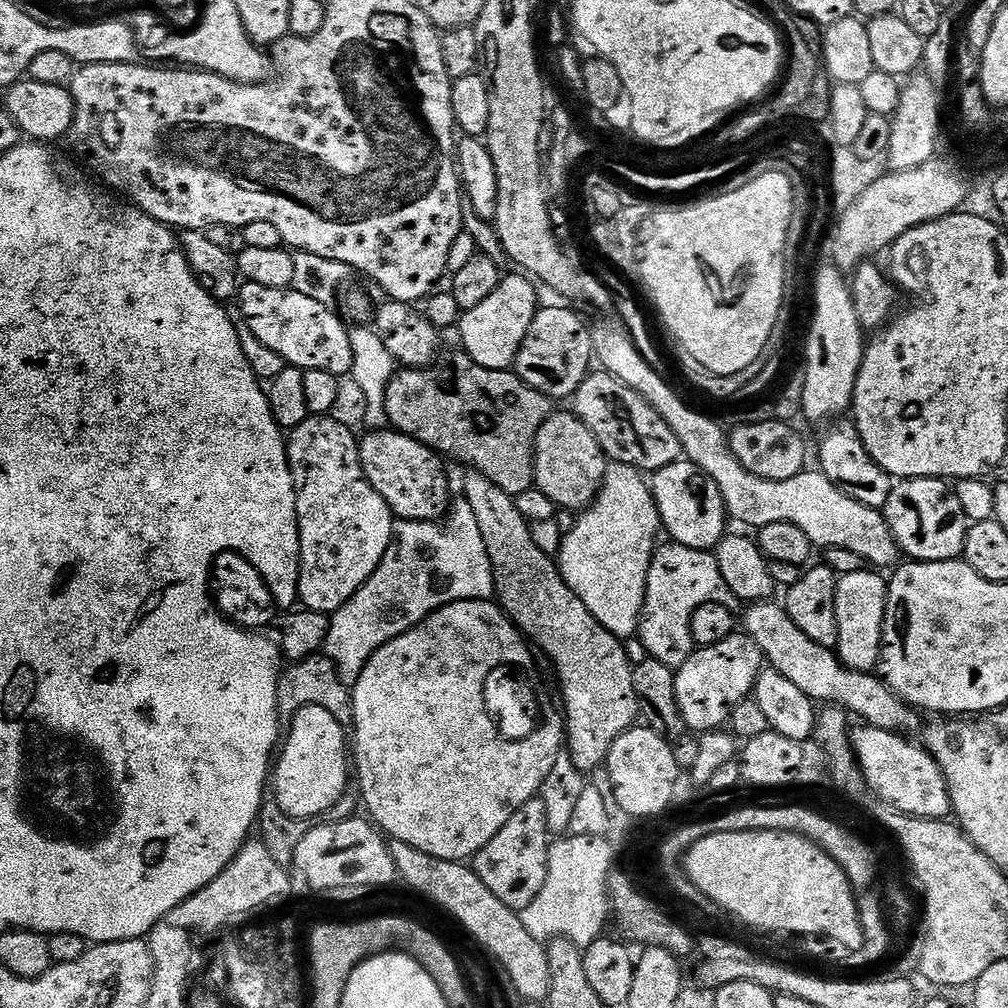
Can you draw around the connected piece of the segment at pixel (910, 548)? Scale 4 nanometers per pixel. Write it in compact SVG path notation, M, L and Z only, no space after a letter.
M931 476L901 479L884 503L882 515L897 549L903 555L905 552L909 561L942 562L963 557L970 521L947 479Z

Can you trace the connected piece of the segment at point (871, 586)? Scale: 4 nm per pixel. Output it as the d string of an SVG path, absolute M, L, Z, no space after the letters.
M879 571L852 572L836 585L838 642L835 651L841 664L850 672L872 674L880 664L880 647L884 644L884 619L888 616L888 588Z

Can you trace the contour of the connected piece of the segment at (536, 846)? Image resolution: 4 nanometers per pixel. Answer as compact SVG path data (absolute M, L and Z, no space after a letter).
M538 801L529 802L518 822L507 824L482 851L471 857L470 867L511 908L523 910L527 904L535 905L539 891L546 885L548 870L544 865L544 824L540 824Z

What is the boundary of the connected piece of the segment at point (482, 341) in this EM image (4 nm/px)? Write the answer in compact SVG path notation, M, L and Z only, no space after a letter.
M512 276L504 281L501 279L495 292L478 303L476 309L465 311L460 316L461 320L459 317L458 336L459 339L460 336L464 339L464 348L468 351L467 359L480 368L491 372L507 372L513 367L516 356L521 355L520 347L534 315L534 308L520 297L531 294L533 281L520 276Z

